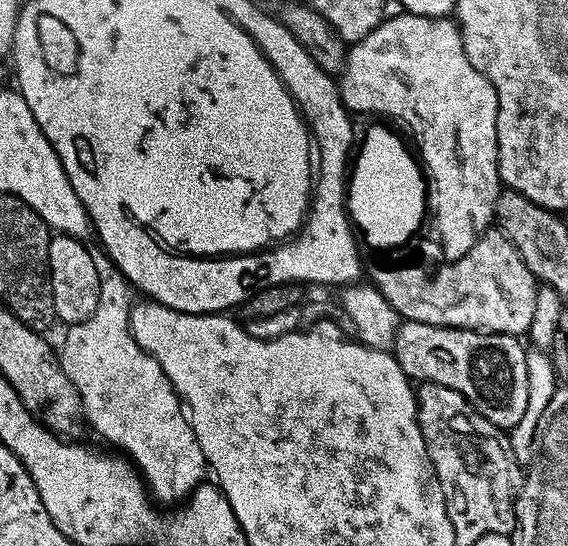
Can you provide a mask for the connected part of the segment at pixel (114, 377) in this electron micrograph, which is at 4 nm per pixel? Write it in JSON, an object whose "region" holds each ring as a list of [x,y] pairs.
{"region":[[[91,244],[87,246],[89,256],[93,256],[93,264],[97,268],[97,276],[99,277],[99,283],[101,284],[101,296],[99,297],[99,303],[97,304],[97,312],[93,312],[93,316],[89,316],[89,320],[85,320],[81,324],[76,326],[66,327],[65,333],[67,335],[63,338],[63,354],[61,350],[61,365],[65,376],[69,376],[69,380],[77,388],[77,392],[81,396],[83,401],[83,413],[86,421],[91,422],[99,429],[99,434],[103,438],[108,438],[115,447],[118,448],[130,461],[133,463],[136,470],[143,476],[143,481],[154,501],[162,504],[162,502],[175,502],[171,504],[179,504],[184,500],[191,497],[191,491],[195,490],[204,481],[203,478],[208,477],[209,467],[205,456],[201,452],[201,444],[197,440],[197,436],[193,432],[188,415],[185,413],[185,407],[178,394],[175,393],[173,384],[169,380],[169,376],[165,376],[165,372],[161,368],[161,364],[157,364],[157,360],[153,360],[149,355],[135,343],[133,336],[131,335],[131,308],[133,305],[133,297],[131,298],[132,291],[129,289],[129,283],[124,278],[122,272],[120,272],[107,256],[107,251],[103,249],[102,245]]]}

